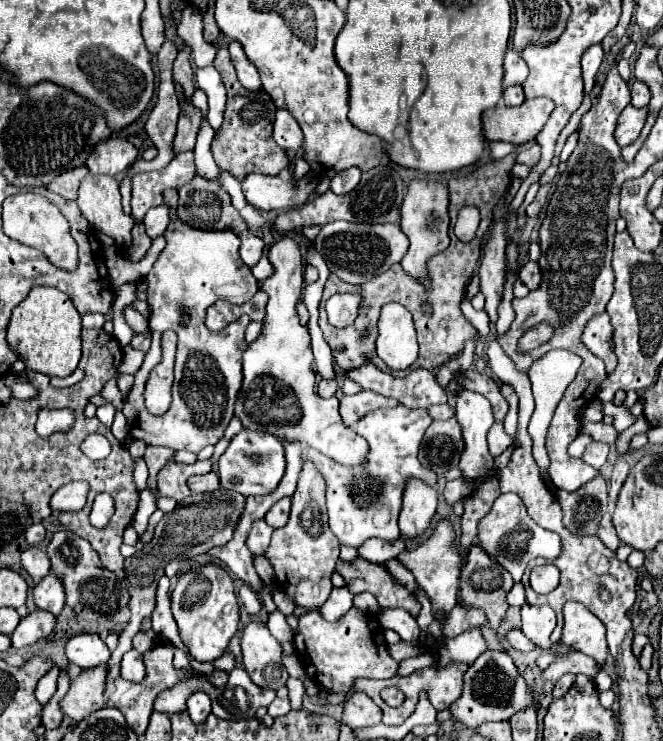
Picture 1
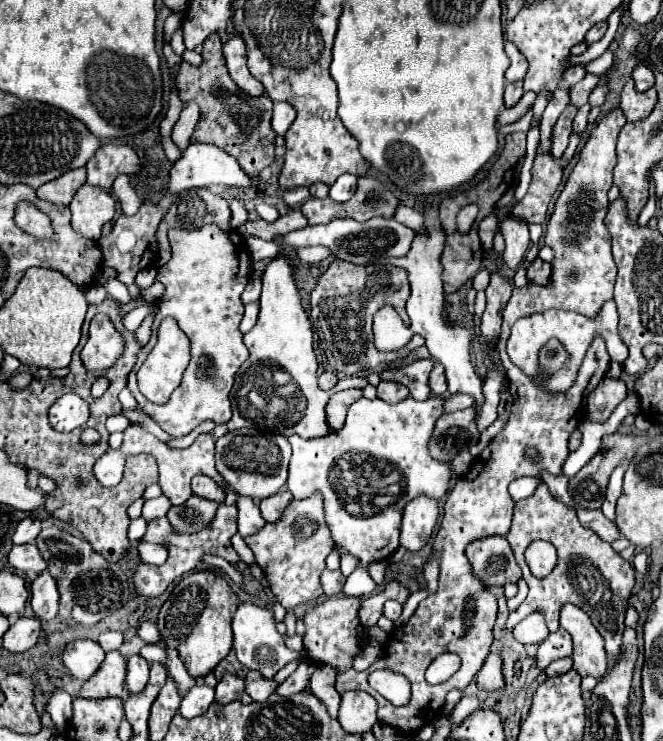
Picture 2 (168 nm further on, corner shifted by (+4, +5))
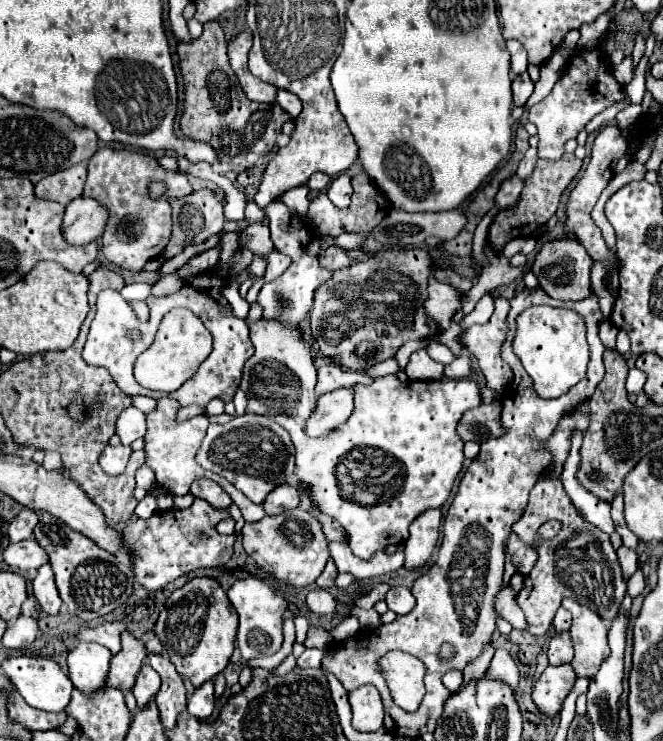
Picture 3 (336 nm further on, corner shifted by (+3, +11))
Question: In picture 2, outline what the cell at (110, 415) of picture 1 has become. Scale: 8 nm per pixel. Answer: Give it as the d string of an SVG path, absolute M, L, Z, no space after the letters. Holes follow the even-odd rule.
M111 415L105 425L109 433L115 433L115 431L125 431L129 427L129 421L123 415Z

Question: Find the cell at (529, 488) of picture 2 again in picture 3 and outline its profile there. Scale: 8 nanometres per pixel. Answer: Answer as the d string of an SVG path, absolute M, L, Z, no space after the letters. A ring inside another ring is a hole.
M630 369L630 375L628 375L628 381L626 381L626 389L630 395L638 395L642 393L642 385L646 381L646 375L640 371L640 369Z

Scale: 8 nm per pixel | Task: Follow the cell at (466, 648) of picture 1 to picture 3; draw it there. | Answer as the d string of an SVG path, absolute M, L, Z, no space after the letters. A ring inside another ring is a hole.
M540 479L534 485L528 507L524 515L512 525L512 531L522 541L532 543L536 539L538 527L548 519L562 521L562 529L554 539L540 543L538 561L524 577L522 591L518 593L518 605L526 615L528 631L532 635L544 635L550 629L554 613L564 597L572 597L578 603L594 609L600 617L606 619L606 623L610 623L616 617L626 593L626 583L622 579L616 551L610 545L610 537L580 517L570 497L564 493L560 479Z

